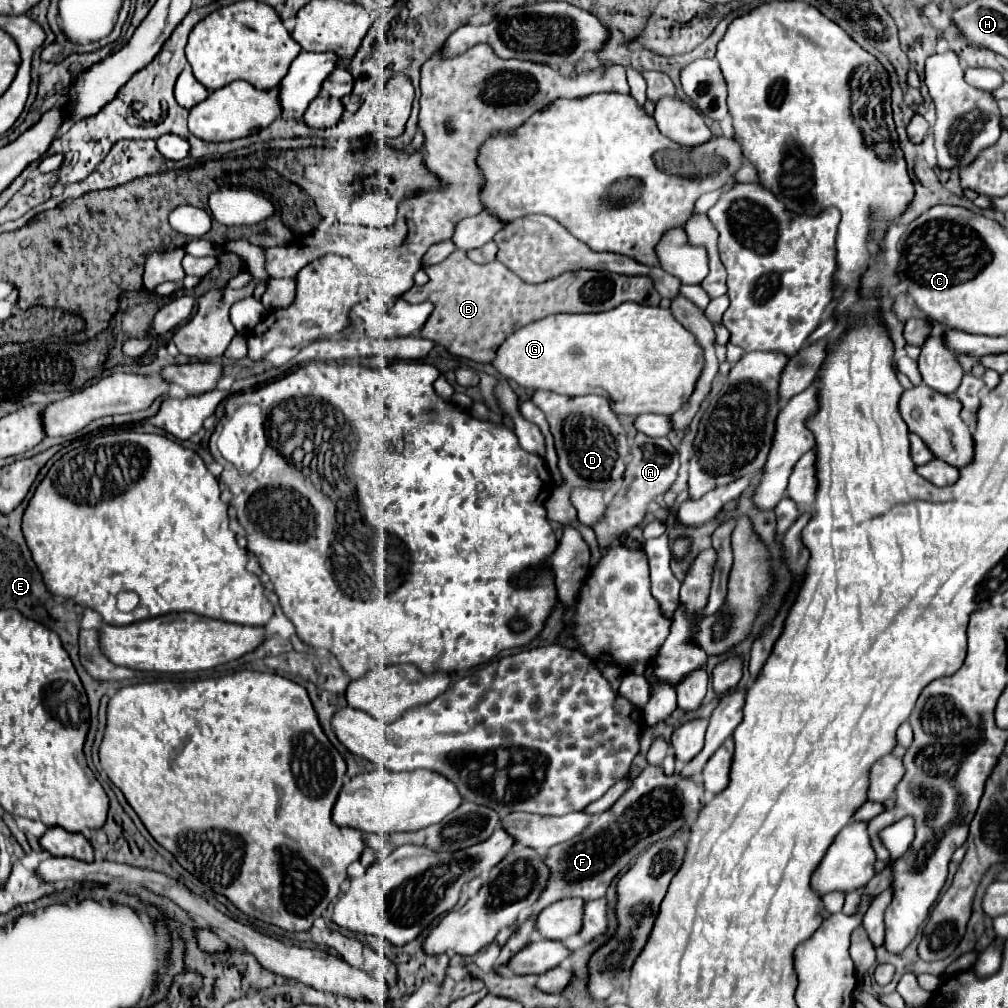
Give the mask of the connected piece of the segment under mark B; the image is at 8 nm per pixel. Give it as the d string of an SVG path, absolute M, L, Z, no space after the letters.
M455 250L443 262L429 266L425 272L429 282L425 286L413 286L407 290L407 294L401 296L409 304L427 300L435 306L419 334L437 344L443 344L453 356L463 356L475 362L491 362L499 344L513 330L549 314L605 312L627 300L645 306L657 306L661 300L649 276L577 270L565 272L543 284L527 284L497 260L479 266L471 262L463 250Z

